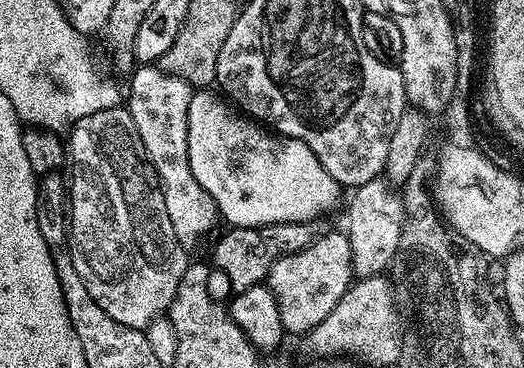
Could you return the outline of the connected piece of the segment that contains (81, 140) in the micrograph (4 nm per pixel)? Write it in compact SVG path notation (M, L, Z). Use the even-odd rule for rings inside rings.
M128 108L108 109L95 115L87 115L87 119L78 121L67 137L67 157L71 162L71 169L73 165L73 182L70 180L67 185L67 208L71 234L69 254L73 257L75 271L79 271L91 299L95 299L95 303L99 303L99 307L103 307L103 311L107 311L107 315L115 319L115 323L123 323L132 329L144 331L153 321L158 321L160 317L168 314L175 299L175 291L179 291L179 279L183 279L183 271L187 271L191 257L185 254L188 253L186 246L182 245L181 240L175 235L175 227L171 227L171 218L167 216L167 203L163 203L163 191L157 172L154 171L153 164L143 147L143 139L139 139L139 131L135 131L135 119L131 119Z

